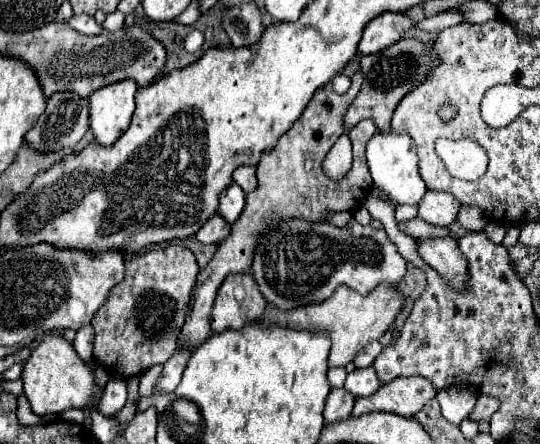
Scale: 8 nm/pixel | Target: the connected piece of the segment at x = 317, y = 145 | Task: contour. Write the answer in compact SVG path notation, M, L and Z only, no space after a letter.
M355 73L351 77L349 91L343 95L335 93L333 89L325 89L325 87L319 89L313 95L313 99L309 101L309 105L305 107L305 111L301 113L301 117L295 121L295 125L279 139L275 149L261 155L261 161L257 165L257 179L259 179L257 189L247 193L245 209L243 209L241 217L231 225L229 237L219 245L219 249L215 251L209 265L199 271L197 285L193 287L191 311L187 315L187 321L181 329L181 333L179 333L179 347L195 349L211 335L209 313L213 309L217 289L221 287L223 279L229 273L251 271L251 259L253 259L253 251L257 247L259 235L265 233L269 229L269 225L277 225L279 221L291 219L291 217L301 217L307 221L325 221L327 211L351 211L369 193L369 189L373 187L373 181L371 181L369 169L367 169L367 177L365 177L365 167L367 167L365 147L367 147L369 137L377 131L377 127L369 119L359 121L347 133L353 143L353 165L351 165L349 173L343 179L333 181L323 171L323 159L325 159L327 151L333 147L333 143L343 135L343 131L345 131L343 117L345 117L349 105L353 103L353 99L357 97L361 83L363 83L361 73Z

